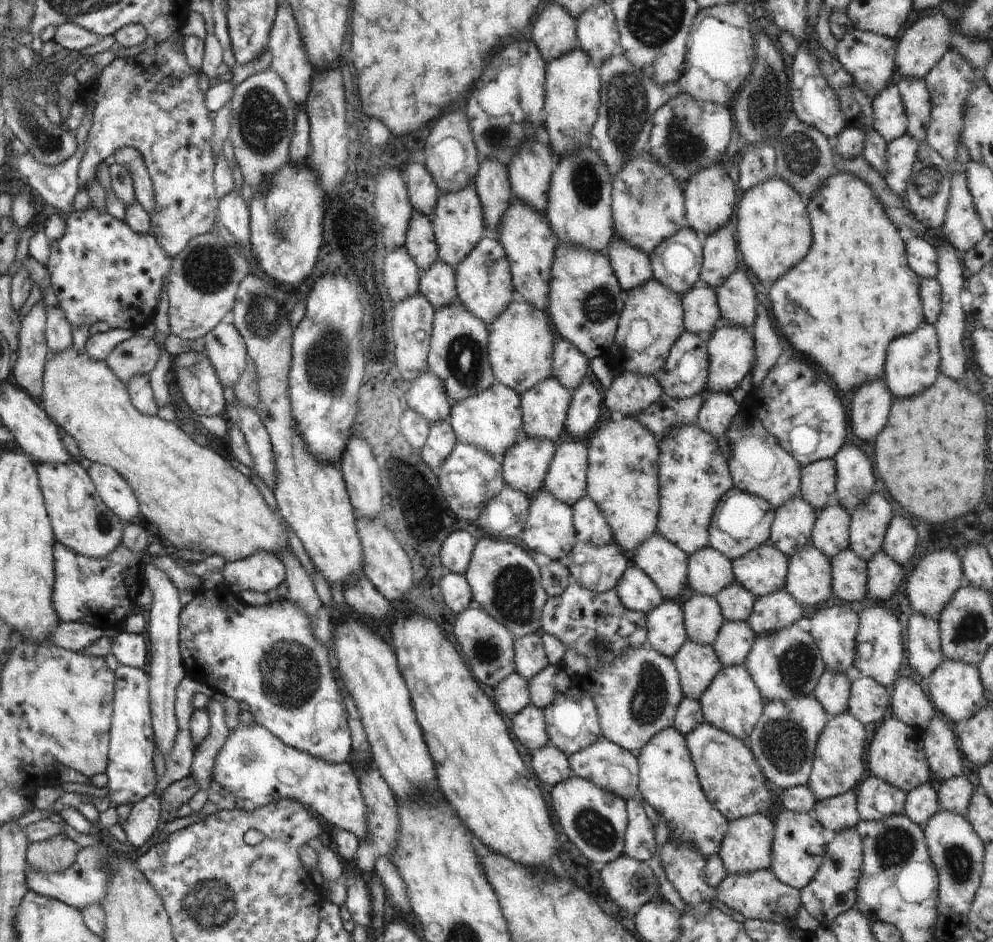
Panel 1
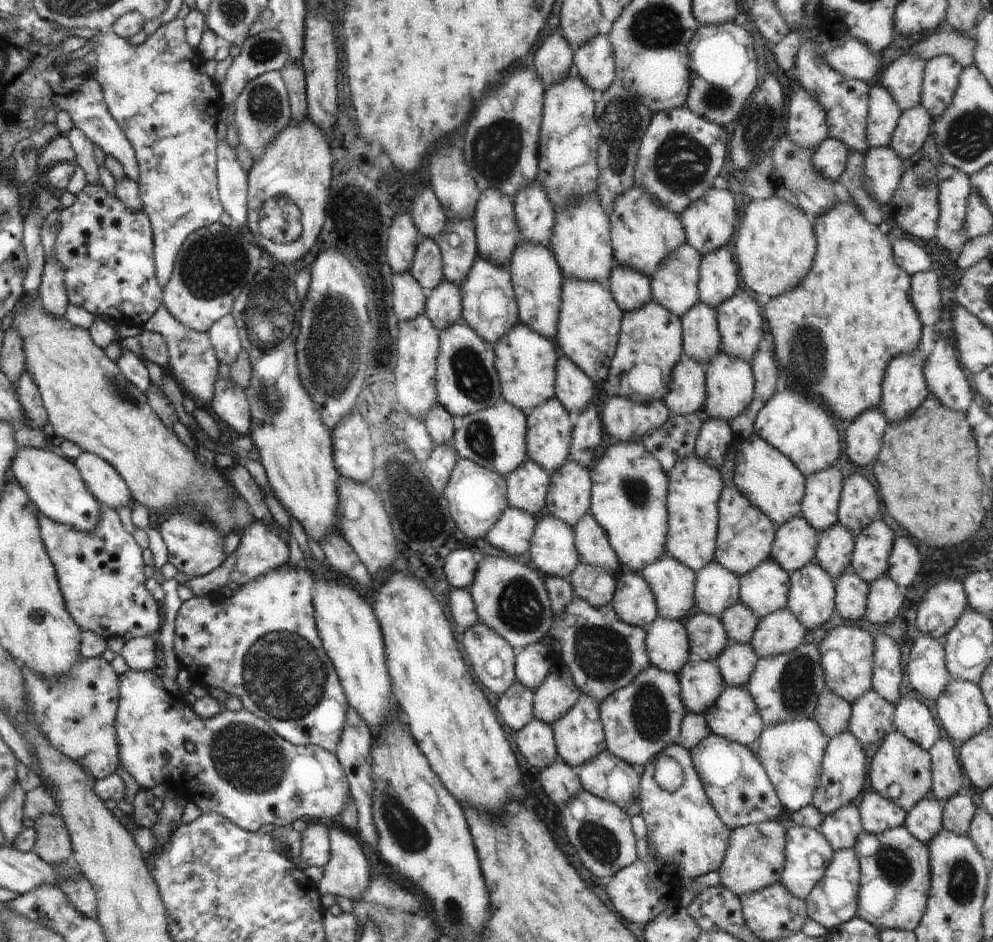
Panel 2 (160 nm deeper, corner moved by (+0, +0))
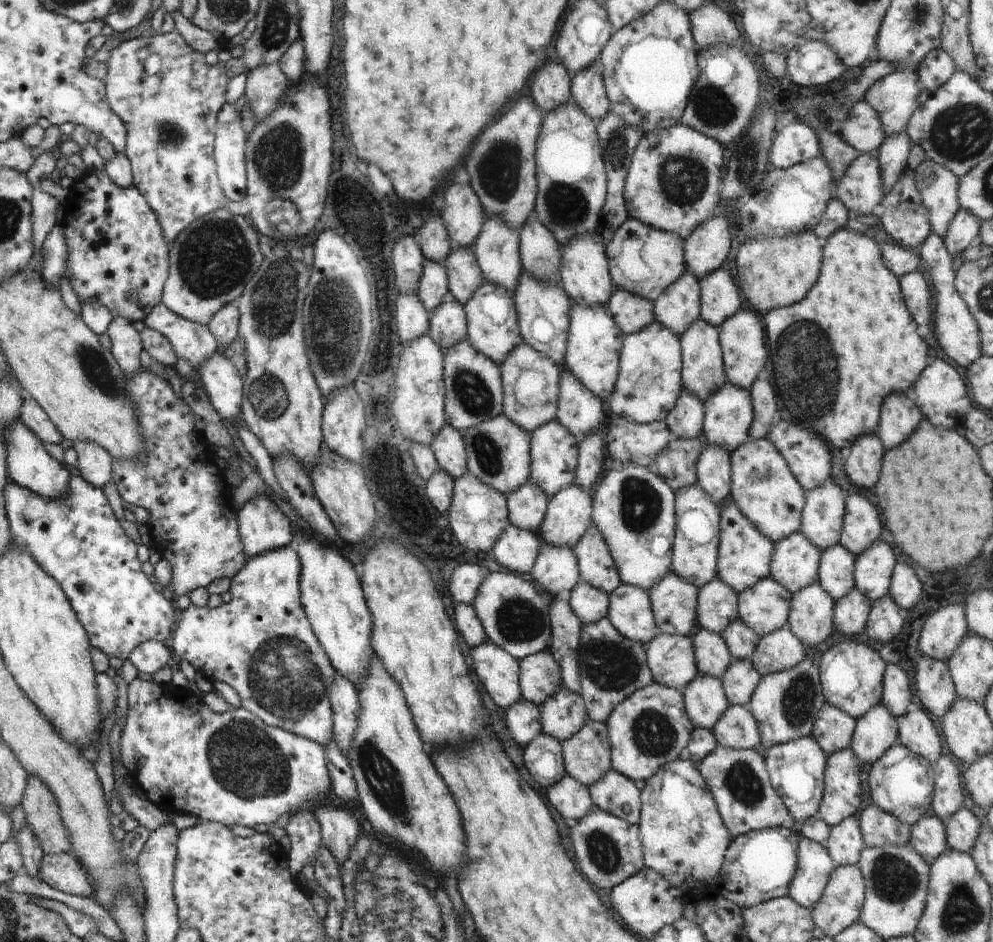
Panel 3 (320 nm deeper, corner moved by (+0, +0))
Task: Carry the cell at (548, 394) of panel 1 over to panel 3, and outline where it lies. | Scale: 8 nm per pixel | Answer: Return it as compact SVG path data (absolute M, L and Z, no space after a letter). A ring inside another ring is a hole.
M555 420L538 426L528 435L530 440L528 442L530 479L543 491L547 498L551 498L558 490L571 484L574 479L578 440Z

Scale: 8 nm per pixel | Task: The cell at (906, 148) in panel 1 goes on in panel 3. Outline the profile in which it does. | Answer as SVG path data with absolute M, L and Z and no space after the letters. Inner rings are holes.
M860 153L858 157L843 171L843 174L836 180L833 178L833 186L836 186L837 199L848 212L856 211L859 215L866 215L877 212L879 202L882 199L882 188L880 170L876 157L871 154Z

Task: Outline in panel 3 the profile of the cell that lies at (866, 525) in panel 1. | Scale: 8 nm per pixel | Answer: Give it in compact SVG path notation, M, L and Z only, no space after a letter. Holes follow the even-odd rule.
M880 540L854 558L854 587L870 602L888 594L890 576L896 565L891 548Z

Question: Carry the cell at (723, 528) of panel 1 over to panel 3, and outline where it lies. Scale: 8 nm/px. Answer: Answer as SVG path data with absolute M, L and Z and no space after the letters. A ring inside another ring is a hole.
M730 498L719 510L718 556L716 576L738 595L757 584L769 574L769 561L773 543L765 538L739 511Z

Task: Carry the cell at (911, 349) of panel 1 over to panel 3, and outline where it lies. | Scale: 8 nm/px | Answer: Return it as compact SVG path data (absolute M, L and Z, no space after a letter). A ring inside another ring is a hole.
M913 386L909 388L909 391L903 393L887 395L881 403L881 410L879 410L879 424L877 424L875 434L877 434L877 438L881 440L883 450L893 448L893 446L897 446L899 442L903 442L903 440L915 430L915 426L917 426L917 422L919 422L919 418L921 418L921 412L919 412L920 408L913 402L911 397L910 392L912 388Z

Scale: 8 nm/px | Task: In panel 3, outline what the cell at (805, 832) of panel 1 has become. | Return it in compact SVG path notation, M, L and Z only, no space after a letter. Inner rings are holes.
M798 837L797 844L795 872L786 895L811 910L821 898L835 864L820 844L805 837Z

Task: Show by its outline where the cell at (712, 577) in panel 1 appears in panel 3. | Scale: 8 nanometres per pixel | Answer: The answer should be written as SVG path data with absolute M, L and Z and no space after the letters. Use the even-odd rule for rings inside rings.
M719 578L713 579L698 590L696 621L701 629L720 634L736 616L737 594Z

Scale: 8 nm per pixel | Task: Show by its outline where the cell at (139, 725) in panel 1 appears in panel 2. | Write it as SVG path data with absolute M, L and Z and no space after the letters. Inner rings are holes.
M129 669L118 676L118 703L113 728L116 744L118 744L118 756L121 758L125 770L139 785L139 789L151 790L153 786L163 784L165 790L170 789L177 798L190 798L191 803L199 809L201 815L207 813L221 815L241 830L254 833L263 824L275 824L275 826L280 827L281 825L290 825L297 818L302 820L311 818L313 820L329 820L329 818L336 820L341 812L341 807L344 805L344 800L349 796L347 781L341 765L333 753L327 752L318 746L291 744L284 738L278 737L264 720L257 718L243 708L238 711L221 710L213 718L199 718L189 705L185 706L182 703L181 698L163 688L159 673L156 670L139 672Z

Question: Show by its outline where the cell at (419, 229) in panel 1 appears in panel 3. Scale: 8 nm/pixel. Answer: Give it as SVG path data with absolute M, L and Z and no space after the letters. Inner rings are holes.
M424 261L415 295L428 313L449 295L446 272L441 264Z

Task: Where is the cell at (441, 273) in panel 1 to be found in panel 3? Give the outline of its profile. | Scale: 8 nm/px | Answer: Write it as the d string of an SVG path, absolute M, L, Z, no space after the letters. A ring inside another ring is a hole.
M445 297L438 307L429 312L429 316L426 334L436 342L441 352L466 340L464 308L455 299Z

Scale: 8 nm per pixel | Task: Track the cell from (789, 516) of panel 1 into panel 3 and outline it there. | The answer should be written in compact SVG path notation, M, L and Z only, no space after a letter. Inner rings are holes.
M799 532L773 545L768 576L792 596L816 580L820 552Z

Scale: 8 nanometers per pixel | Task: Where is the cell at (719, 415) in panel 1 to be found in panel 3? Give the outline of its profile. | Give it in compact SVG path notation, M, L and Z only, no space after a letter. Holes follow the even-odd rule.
M703 445L696 462L696 486L717 503L717 508L730 498L730 458L721 447Z

